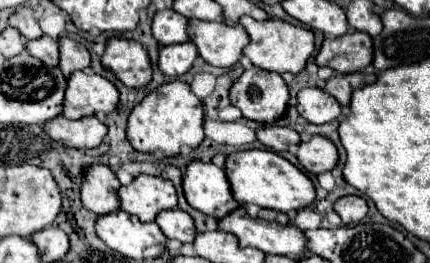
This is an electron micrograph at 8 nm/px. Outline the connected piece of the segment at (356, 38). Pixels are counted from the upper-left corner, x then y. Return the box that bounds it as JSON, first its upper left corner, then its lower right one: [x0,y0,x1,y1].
[315,32,373,74]

